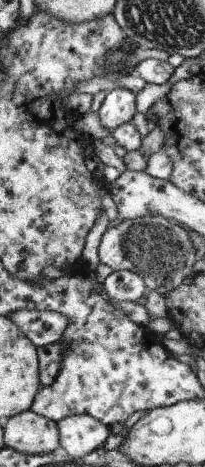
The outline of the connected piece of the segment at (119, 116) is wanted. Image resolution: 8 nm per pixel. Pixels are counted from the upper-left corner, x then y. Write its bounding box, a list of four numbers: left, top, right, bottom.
[97,87,135,133]

